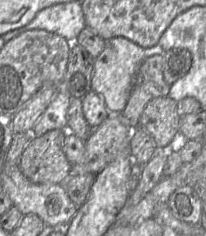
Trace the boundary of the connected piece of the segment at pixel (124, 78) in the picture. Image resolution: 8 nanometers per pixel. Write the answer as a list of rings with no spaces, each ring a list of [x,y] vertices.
[[[125,37],[106,40],[103,51],[95,58],[92,90],[100,95],[111,114],[121,114],[124,110],[135,75],[145,59],[144,48]]]

